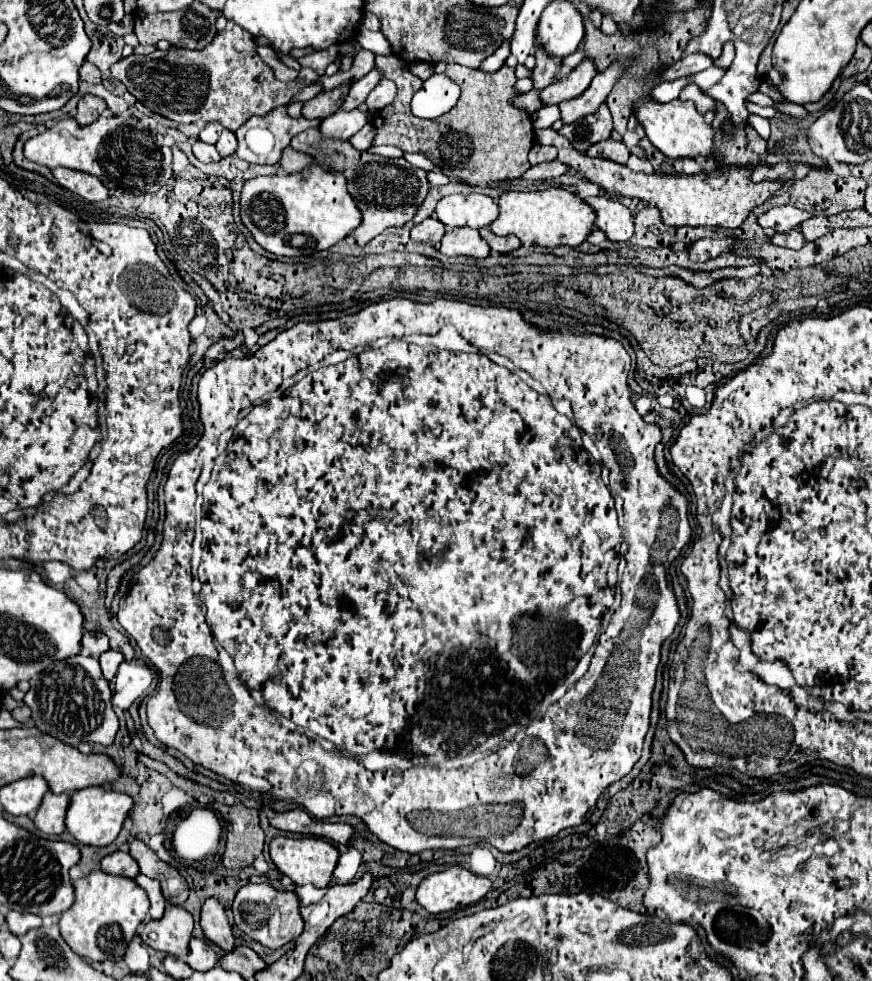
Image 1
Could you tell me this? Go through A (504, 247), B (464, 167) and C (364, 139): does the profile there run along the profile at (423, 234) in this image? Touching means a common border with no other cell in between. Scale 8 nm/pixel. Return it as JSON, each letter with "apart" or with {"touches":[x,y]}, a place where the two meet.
{"A":"apart","B":"apart","C":"apart"}

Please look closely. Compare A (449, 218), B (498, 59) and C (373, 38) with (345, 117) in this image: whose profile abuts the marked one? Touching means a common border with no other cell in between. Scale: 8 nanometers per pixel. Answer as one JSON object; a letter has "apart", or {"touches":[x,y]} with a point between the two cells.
{"A":"apart","B":"apart","C":"apart"}

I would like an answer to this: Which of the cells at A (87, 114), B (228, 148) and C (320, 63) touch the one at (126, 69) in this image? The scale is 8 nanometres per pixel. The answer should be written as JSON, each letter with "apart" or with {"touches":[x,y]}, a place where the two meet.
{"A":"apart","B":{"touches":[229,129]},"C":{"touches":[312,68]}}

